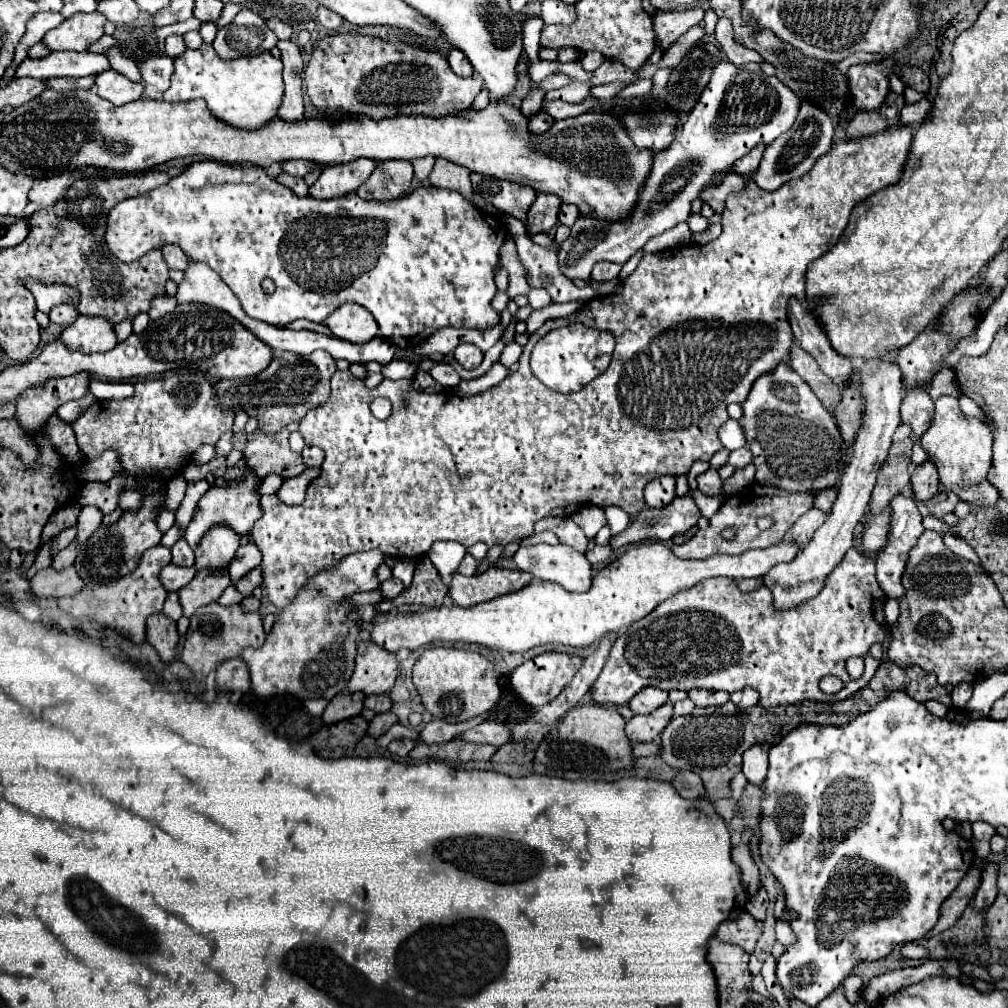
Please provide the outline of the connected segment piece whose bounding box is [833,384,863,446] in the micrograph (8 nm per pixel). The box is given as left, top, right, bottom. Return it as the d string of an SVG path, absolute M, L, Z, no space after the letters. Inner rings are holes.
M849 384L845 388L841 404L837 404L837 410L833 410L839 430L841 430L843 438L849 440L849 446L853 444L853 434L855 434L857 426L861 424L861 408L863 408L863 404L861 404L859 390L855 384Z

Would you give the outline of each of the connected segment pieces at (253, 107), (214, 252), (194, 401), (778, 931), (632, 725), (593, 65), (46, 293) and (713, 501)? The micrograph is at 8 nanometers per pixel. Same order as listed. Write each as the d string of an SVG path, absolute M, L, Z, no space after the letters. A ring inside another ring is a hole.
M205 44L197 50L187 48L181 56L175 58L175 72L171 78L171 88L163 94L165 102L185 102L191 98L203 98L209 104L209 110L237 126L241 130L257 130L275 118L281 98L283 98L283 64L271 52L261 52L259 56L245 56L223 60L213 50L211 44Z
M203 160L203 162L195 162L189 168L185 168L183 174L173 176L167 184L143 194L143 196L135 196L129 200L119 202L107 218L107 232L105 232L105 242L111 250L111 254L115 254L121 262L133 262L141 256L145 256L149 250L153 248L161 248L165 244L177 244L183 248L183 252L191 258L191 260L201 260L205 264L209 264L213 270L217 270L217 274L221 274L221 280L237 294L237 298L243 304L243 310L259 320L265 320L269 324L275 326L285 326L293 320L299 318L307 318L313 322L325 322L325 318L337 310L341 304L345 302L355 302L363 308L367 308L373 318L379 324L381 336L389 342L393 342L399 348L415 348L419 346L425 338L429 338L435 330L445 328L445 326L453 326L453 328L477 328L477 330L487 330L493 328L495 324L501 322L501 314L497 310L493 310L491 300L497 294L497 286L495 286L495 268L499 266L499 248L507 238L507 230L503 226L501 220L493 218L491 214L481 214L481 210L477 210L469 200L465 200L459 192L455 190L445 190L445 188L435 188L435 186L419 186L417 190L395 198L393 202L381 202L381 200L363 200L359 198L355 192L345 194L345 196L337 196L337 198L329 198L329 200L313 200L311 196L295 196L287 186L279 184L275 178L271 178L263 168L257 166L229 166L229 164L219 164L215 160ZM263 278L271 278L275 282L275 292L273 294L265 294L261 290L261 280Z
M197 370L173 372L159 380L135 384L135 394L125 400L95 402L71 426L85 460L93 460L107 448L119 452L125 474L165 474L179 472L187 456L203 444L217 444L223 432L233 426L235 412L217 398L213 382Z
M777 920L777 924L775 924L775 936L777 936L777 940L779 940L783 946L789 946L789 942L793 942L793 930L791 930L791 926L789 926L787 922L783 922L783 920Z
M665 702L651 714L633 716L627 722L627 734L633 742L651 742L665 730L671 718L673 718L673 702Z
M593 50L593 52L585 52L585 54L581 54L581 58L579 58L579 60L583 62L583 68L585 68L587 72L593 72L593 70L597 70L597 66L601 66L601 64L603 64L605 56Z
M23 278L21 284L25 284L25 288L31 290L31 294L35 296L37 308L45 314L49 314L53 306L59 306L59 304L75 304L77 306L77 302L79 302L77 300L79 290L73 286L67 286L67 284L47 286L45 282L37 282L37 278Z
M693 490L691 494L697 498L697 506L705 518L711 518L723 504L723 498L719 496L707 496L707 494L701 494L699 490Z

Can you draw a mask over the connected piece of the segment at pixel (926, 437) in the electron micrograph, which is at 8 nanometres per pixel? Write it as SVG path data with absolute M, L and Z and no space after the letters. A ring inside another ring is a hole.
M939 396L935 400L935 414L929 430L921 436L921 448L927 452L929 460L935 462L939 470L941 484L955 492L963 502L975 506L995 506L999 492L987 482L987 472L991 468L991 448L993 434L989 426L981 420L965 416L959 408L959 398Z

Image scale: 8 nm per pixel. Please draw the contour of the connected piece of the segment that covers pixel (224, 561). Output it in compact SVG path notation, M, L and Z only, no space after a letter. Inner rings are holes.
M217 524L205 532L201 542L195 548L195 566L197 568L223 568L229 566L233 554L239 548L239 534L229 526Z

